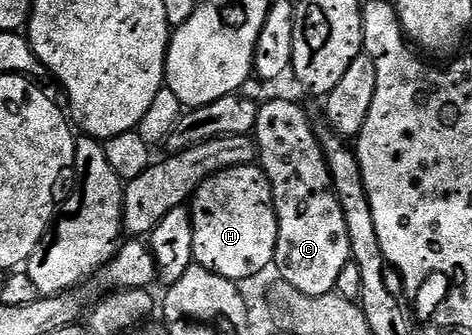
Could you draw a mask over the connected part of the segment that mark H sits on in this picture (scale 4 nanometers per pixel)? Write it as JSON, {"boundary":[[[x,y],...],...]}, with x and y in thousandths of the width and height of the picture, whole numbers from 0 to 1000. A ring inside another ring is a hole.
{"boundary":[[[487,499],[443,528],[405,585],[400,627],[409,660],[409,755],[419,794],[508,839],[532,833],[581,788],[587,648],[574,555],[555,499]]]}

